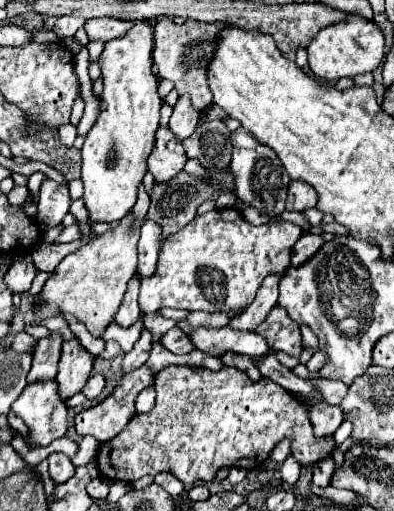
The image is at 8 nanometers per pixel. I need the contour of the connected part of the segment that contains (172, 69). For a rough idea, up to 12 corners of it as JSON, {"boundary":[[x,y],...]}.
{"boundary":[[227,23],[155,25],[153,61],[193,107],[213,103],[207,65]]}

